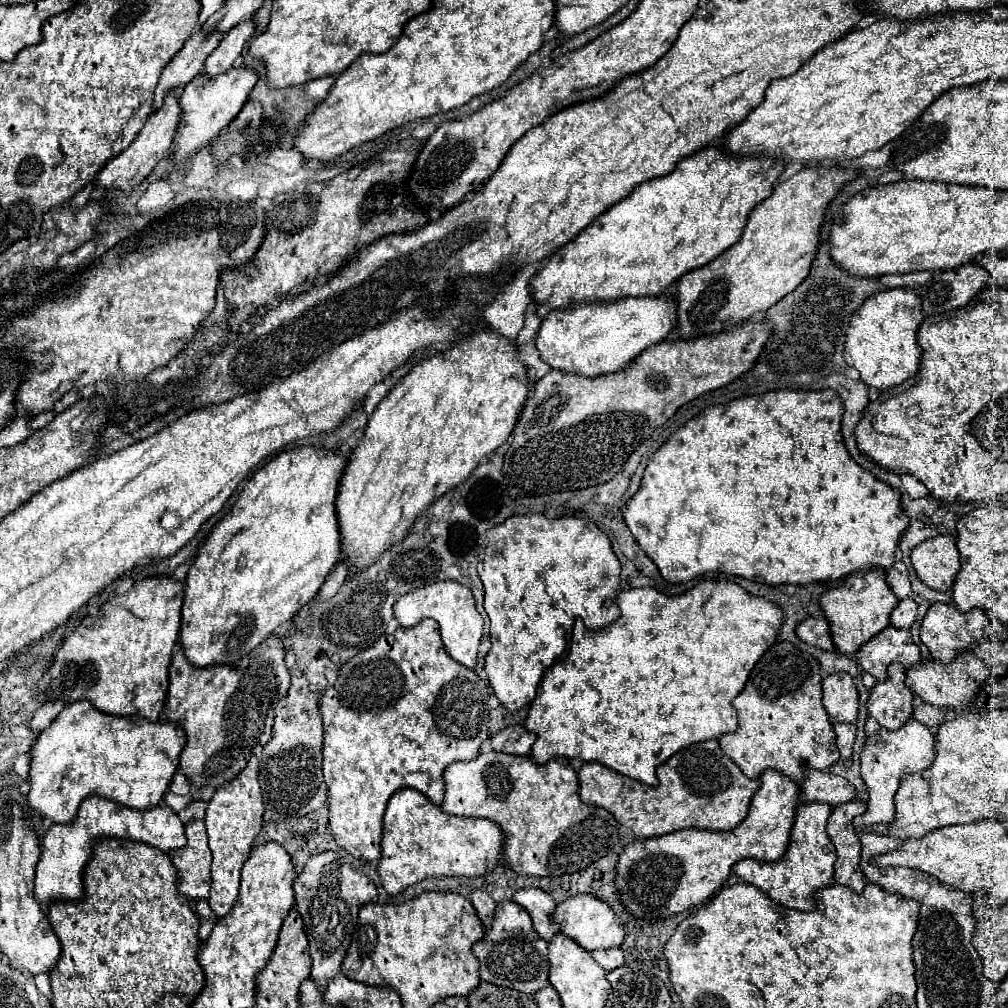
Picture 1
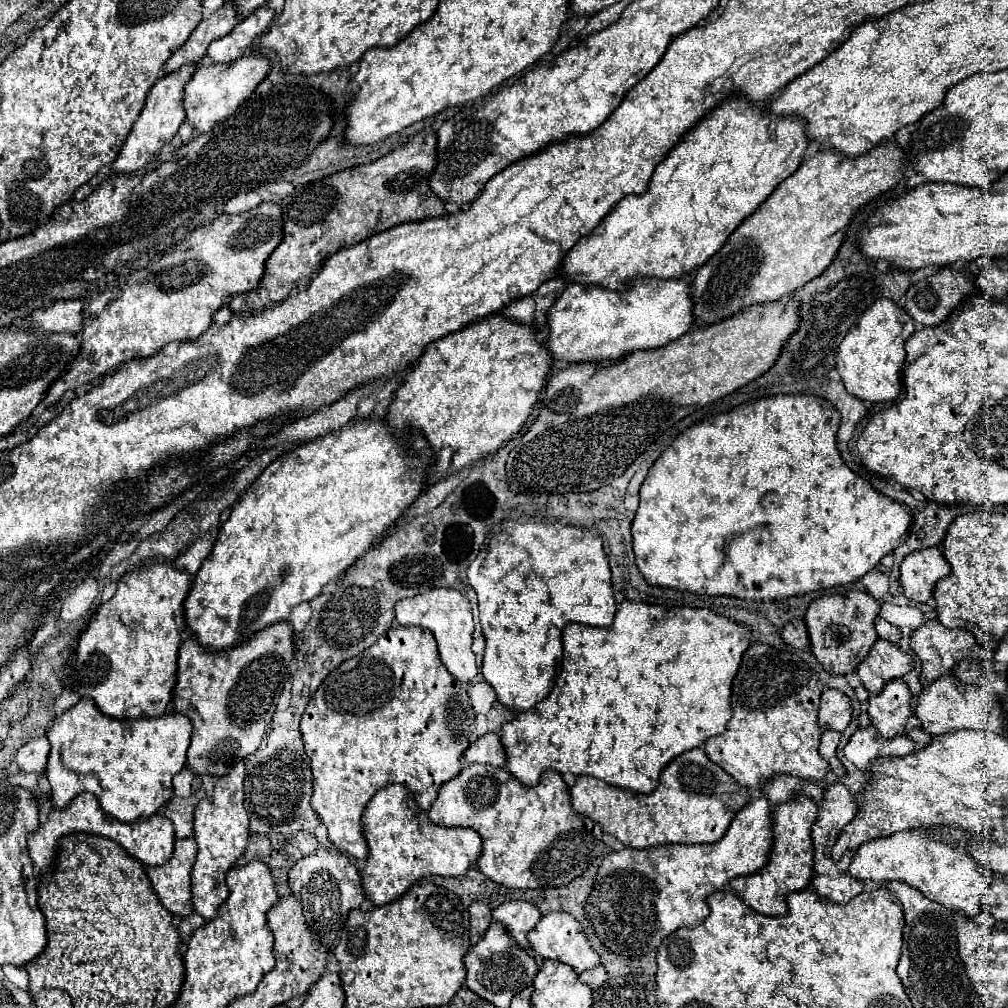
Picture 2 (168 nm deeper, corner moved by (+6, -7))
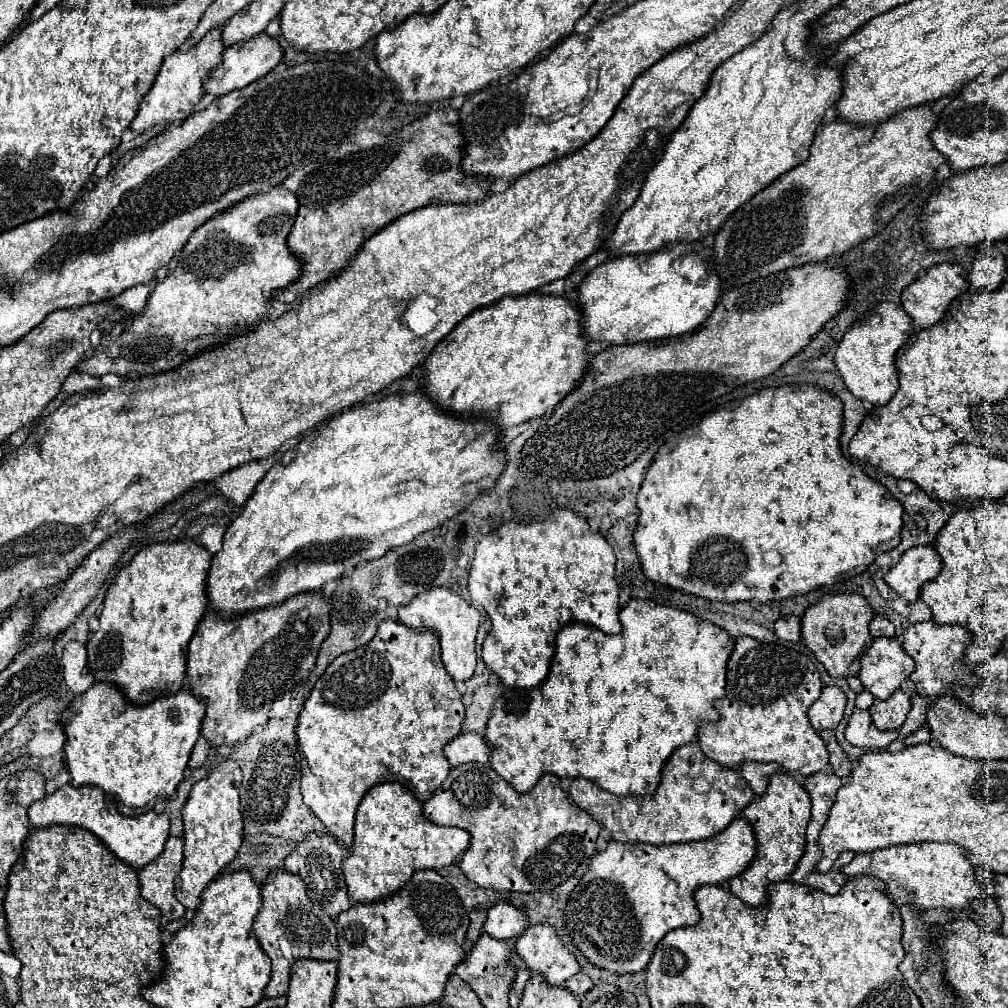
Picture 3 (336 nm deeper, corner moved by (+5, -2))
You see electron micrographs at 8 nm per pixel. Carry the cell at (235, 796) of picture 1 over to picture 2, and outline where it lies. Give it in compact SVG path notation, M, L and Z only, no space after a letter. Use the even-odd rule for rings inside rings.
M236 763L230 773L220 777L214 785L214 795L202 799L194 811L194 839L198 843L198 857L192 869L192 903L196 913L204 919L214 919L222 901L228 899L226 873L248 843L250 819L244 809L244 763Z

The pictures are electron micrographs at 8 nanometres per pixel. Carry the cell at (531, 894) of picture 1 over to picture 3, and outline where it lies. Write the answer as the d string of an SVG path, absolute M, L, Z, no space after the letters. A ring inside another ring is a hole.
M501 902L489 908L483 932L495 940L509 940L523 934L525 926L527 926L527 914L523 914L523 910L515 910L515 906L507 906Z

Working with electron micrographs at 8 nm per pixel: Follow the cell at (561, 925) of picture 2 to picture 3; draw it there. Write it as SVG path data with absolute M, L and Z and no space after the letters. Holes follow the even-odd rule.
M551 926L527 928L515 942L515 954L551 986L561 986L579 972L579 964Z

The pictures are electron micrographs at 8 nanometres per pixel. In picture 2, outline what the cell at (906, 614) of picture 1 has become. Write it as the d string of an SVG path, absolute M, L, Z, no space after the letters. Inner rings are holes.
M878 617L874 623L876 623L876 631L878 631L878 635L880 635L882 639L892 641L892 643L898 643L898 641L900 641L900 637L902 637L900 627L890 625L890 623L888 623L888 621L884 621L882 617Z

